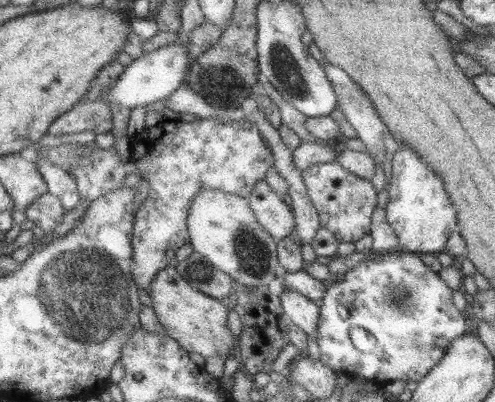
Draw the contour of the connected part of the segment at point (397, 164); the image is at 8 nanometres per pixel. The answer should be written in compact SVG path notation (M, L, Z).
M398 143L398 151L390 157L391 176L388 188L388 202L385 207L385 222L392 227L392 231L399 240L398 249L402 252L414 254L444 252L446 239L452 232L458 231L456 209L451 203L448 193L442 186L440 178L420 160L420 157L406 145Z

